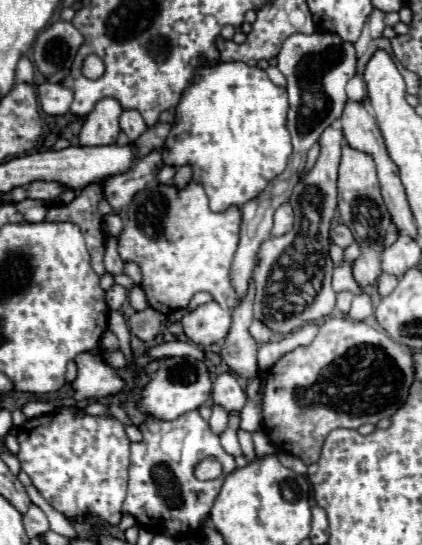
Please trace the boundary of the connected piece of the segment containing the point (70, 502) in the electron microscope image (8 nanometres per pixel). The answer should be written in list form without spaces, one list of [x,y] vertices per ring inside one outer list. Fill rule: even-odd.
[[[64,406],[58,412],[26,420],[18,428],[18,442],[20,452],[16,458],[22,470],[52,508],[74,522],[86,516],[110,526],[120,522],[130,462],[130,438],[122,422],[90,416],[76,406]]]

